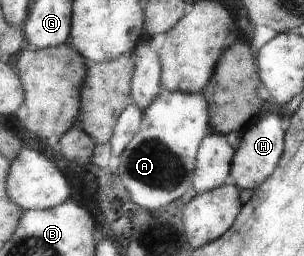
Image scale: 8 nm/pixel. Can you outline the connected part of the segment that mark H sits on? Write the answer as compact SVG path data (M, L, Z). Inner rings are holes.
M270 116L258 126L251 126L242 135L242 141L237 149L234 159L234 168L231 182L239 186L240 189L258 190L276 172L276 168L284 158L284 148L286 148L286 130L282 126L280 116Z

